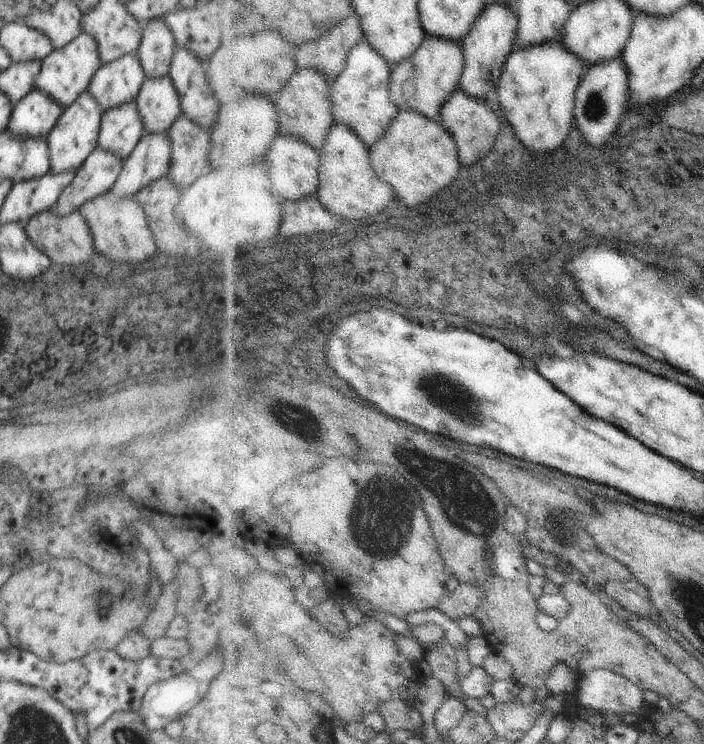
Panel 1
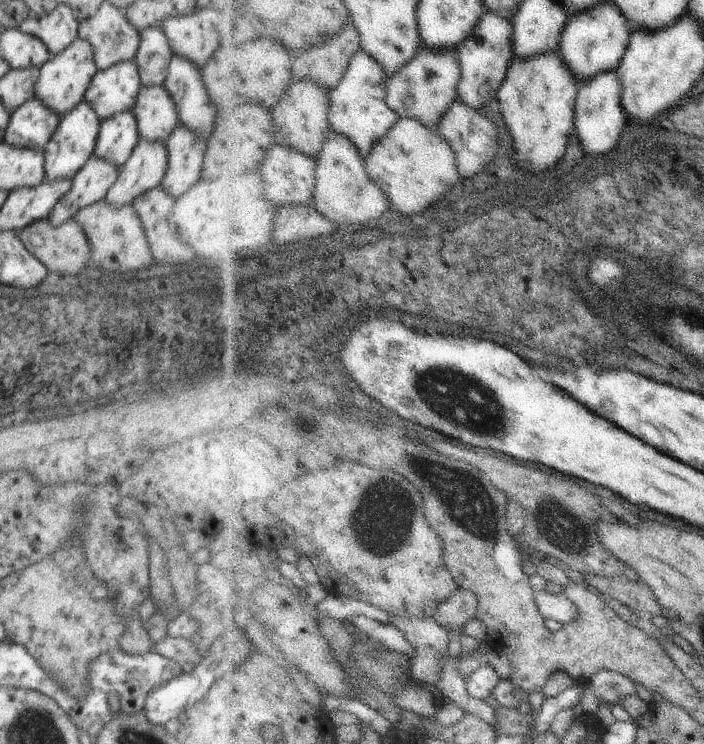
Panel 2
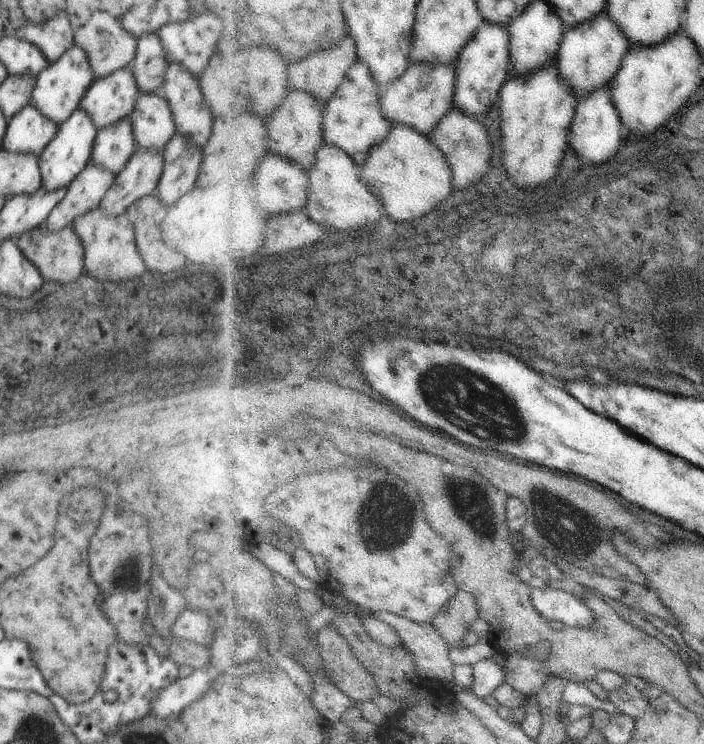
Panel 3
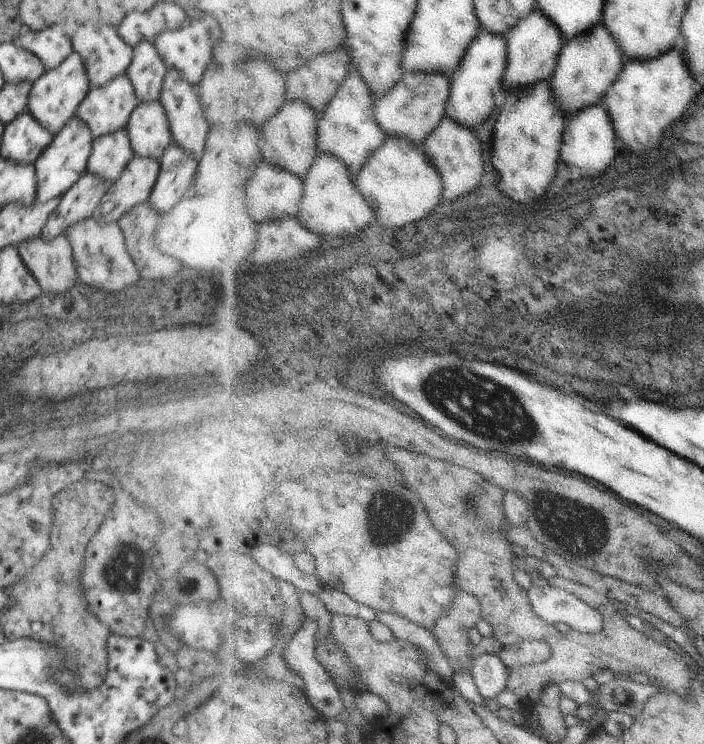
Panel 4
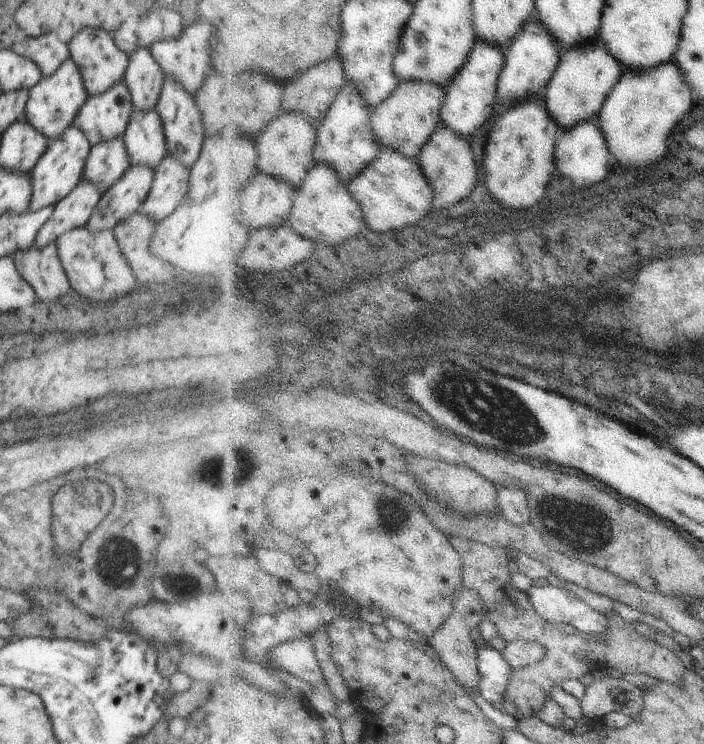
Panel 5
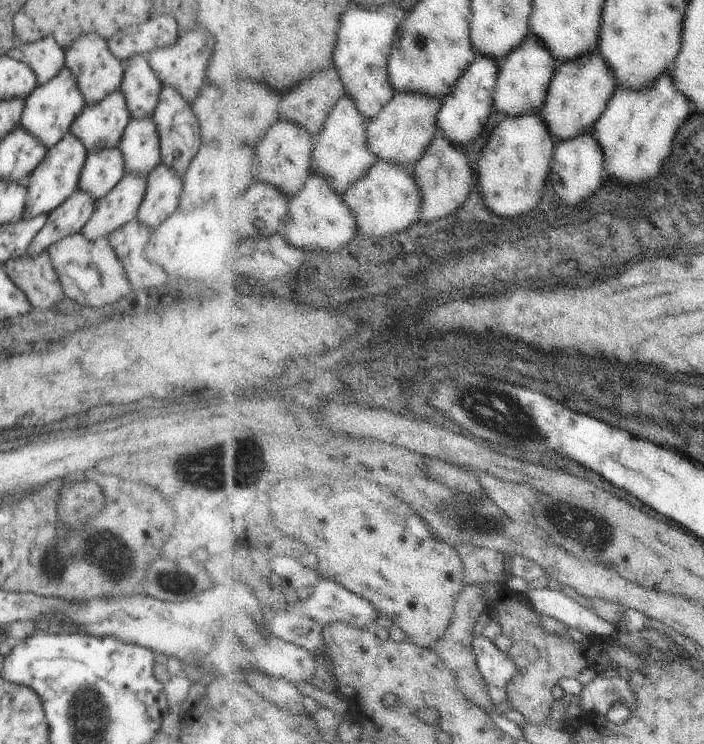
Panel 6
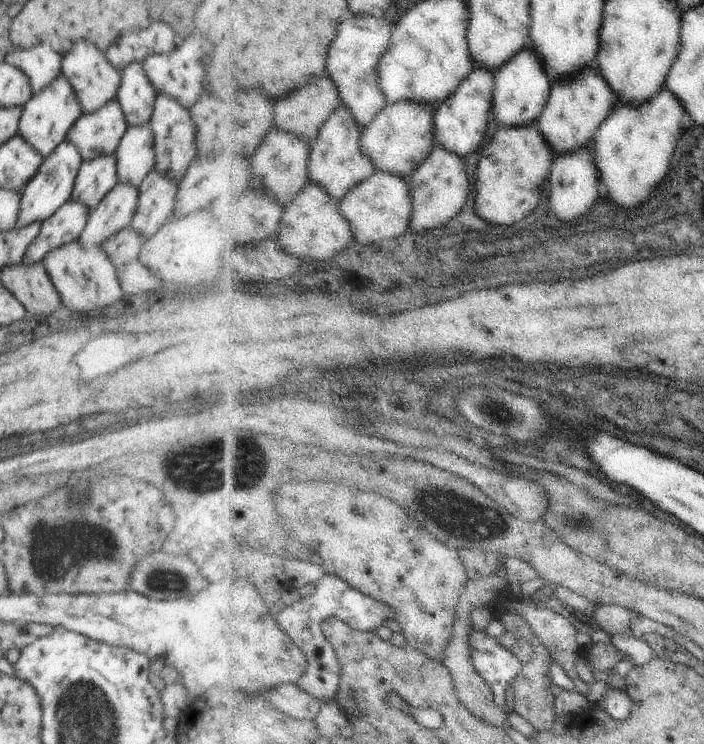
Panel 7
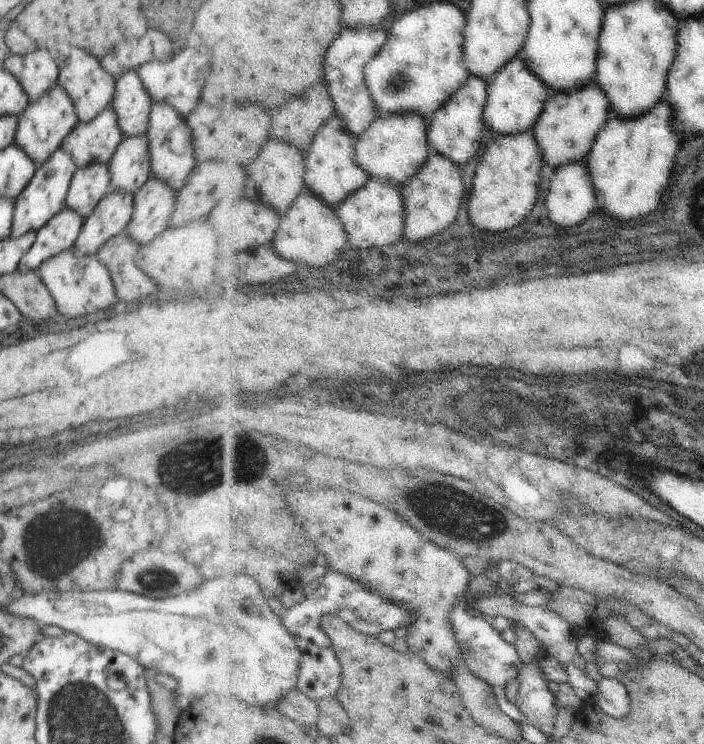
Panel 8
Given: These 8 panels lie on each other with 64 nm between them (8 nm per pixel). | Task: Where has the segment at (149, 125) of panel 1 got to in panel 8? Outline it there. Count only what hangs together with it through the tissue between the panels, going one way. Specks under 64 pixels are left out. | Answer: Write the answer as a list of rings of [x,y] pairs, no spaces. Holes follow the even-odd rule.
[[[146,134],[126,136],[109,161],[112,190],[135,193],[152,177],[150,142]]]

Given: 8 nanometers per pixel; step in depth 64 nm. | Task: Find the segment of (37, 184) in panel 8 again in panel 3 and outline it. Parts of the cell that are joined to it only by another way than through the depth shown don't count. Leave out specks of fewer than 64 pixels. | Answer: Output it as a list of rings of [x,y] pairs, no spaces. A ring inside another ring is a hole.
[[[76,109],[57,127],[56,136],[47,144],[39,156],[39,169],[42,187],[47,193],[67,188],[67,186],[90,164],[91,152],[97,135],[92,119],[82,109]]]

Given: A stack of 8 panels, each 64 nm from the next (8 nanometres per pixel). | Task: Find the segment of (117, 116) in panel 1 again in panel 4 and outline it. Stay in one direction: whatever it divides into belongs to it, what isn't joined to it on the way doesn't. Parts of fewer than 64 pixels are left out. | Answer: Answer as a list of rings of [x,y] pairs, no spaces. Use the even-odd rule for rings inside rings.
[[[125,130],[95,138],[87,162],[86,172],[99,176],[106,184],[120,178],[127,164],[134,157]]]

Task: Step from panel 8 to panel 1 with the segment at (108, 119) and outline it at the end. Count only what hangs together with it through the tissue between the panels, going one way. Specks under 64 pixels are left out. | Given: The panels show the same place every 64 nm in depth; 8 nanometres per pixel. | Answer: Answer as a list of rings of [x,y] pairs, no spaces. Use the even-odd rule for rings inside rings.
[[[136,54],[124,55],[102,65],[94,73],[86,91],[104,112],[136,100],[145,79]]]

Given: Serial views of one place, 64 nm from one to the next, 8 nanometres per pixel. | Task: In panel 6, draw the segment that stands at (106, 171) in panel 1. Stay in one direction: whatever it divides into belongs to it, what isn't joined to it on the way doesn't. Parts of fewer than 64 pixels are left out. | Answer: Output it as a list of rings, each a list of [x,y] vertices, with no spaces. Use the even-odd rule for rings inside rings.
[[[77,190],[69,196],[48,214],[44,226],[30,243],[26,256],[34,259],[59,240],[80,233],[90,220],[95,204],[96,201],[82,191]]]

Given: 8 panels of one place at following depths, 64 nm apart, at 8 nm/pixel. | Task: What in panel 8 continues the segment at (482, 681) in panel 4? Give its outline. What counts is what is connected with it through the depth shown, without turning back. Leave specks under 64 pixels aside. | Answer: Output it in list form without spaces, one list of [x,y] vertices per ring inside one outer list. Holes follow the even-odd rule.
[[[464,598],[456,604],[454,614],[452,615],[452,624],[457,635],[457,640],[460,643],[460,648],[463,651],[463,657],[466,658],[468,666],[472,668],[475,676],[486,680],[494,689],[500,702],[500,706],[511,718],[514,718],[518,723],[530,723],[526,714],[520,710],[517,702],[510,702],[510,698],[506,696],[506,686],[510,684],[510,680],[519,677],[525,668],[525,663],[522,661],[516,645],[510,644],[504,640],[504,636],[498,630],[494,630],[491,620],[486,617],[474,617],[468,613],[468,605],[470,600]]]

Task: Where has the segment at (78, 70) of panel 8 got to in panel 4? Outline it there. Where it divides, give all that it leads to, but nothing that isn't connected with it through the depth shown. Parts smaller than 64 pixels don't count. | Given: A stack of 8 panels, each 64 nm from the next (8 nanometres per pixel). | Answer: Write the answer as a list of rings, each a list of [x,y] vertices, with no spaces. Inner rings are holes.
[[[82,24],[80,30],[70,37],[74,51],[81,56],[91,88],[103,87],[118,75],[124,75],[132,60],[133,48],[118,38],[114,26],[108,24]]]

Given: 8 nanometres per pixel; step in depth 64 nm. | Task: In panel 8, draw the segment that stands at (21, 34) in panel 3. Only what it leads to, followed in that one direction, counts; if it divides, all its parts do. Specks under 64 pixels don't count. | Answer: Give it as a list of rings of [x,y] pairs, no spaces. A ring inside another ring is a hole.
[[[40,48],[24,56],[12,54],[6,58],[3,70],[12,72],[12,76],[22,82],[22,88],[28,94],[28,101],[34,102],[57,83],[59,68],[51,53],[46,48]]]

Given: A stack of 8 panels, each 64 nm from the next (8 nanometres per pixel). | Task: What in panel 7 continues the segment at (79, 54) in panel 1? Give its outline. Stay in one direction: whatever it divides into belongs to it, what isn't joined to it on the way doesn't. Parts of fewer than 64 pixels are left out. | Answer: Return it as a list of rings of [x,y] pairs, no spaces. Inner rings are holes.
[[[60,74],[46,88],[33,94],[23,106],[17,134],[45,159],[56,146],[64,142],[68,131],[82,115],[83,112],[73,88],[66,77]]]

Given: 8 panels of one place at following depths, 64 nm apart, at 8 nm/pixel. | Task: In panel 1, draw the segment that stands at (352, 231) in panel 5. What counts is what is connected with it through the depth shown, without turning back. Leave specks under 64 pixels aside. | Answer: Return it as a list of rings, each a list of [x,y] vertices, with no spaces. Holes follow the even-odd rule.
[[[348,125],[334,126],[326,146],[321,150],[321,185],[317,192],[320,202],[338,216],[350,220],[368,220],[384,212],[396,198],[394,187],[384,182],[375,171],[371,150],[360,135]]]

